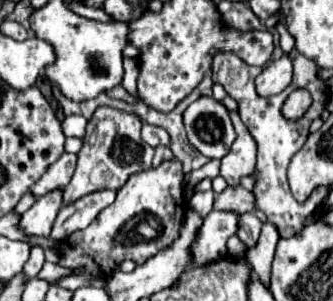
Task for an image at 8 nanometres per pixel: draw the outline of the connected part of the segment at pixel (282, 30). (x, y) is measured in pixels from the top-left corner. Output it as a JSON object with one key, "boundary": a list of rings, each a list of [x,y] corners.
{"boundary":[[[277,23],[275,29],[280,34],[280,47],[284,52],[290,52],[294,49],[295,41],[293,37],[288,33],[287,28],[283,23]]]}

